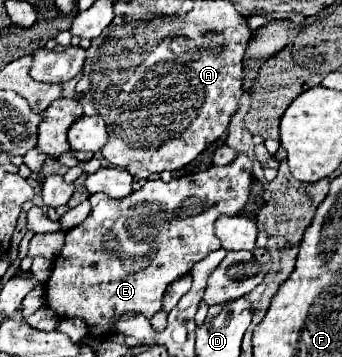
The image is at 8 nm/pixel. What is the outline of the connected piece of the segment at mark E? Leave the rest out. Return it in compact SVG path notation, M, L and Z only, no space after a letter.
M238 154L226 166L212 166L178 180L148 180L138 192L132 192L122 200L92 194L92 210L88 218L66 232L64 248L58 254L52 274L46 282L46 305L60 316L84 318L88 332L100 338L116 332L116 314L140 312L146 318L152 318L154 312L162 310L162 296L168 284L188 274L196 262L220 248L220 240L214 236L214 220L222 214L238 214L244 208L250 194L250 180L252 160L246 154Z

